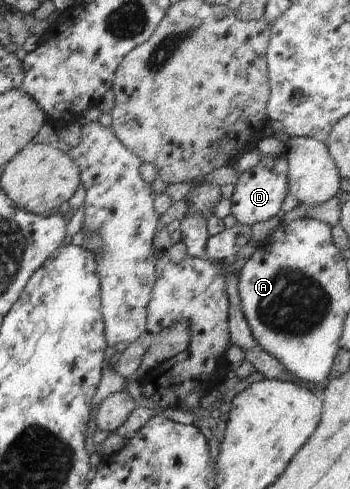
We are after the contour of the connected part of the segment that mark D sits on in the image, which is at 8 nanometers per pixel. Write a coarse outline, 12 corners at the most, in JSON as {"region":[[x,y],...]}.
{"region":[[284,155],[263,156],[240,173],[232,214],[248,226],[281,211],[288,191]]}

